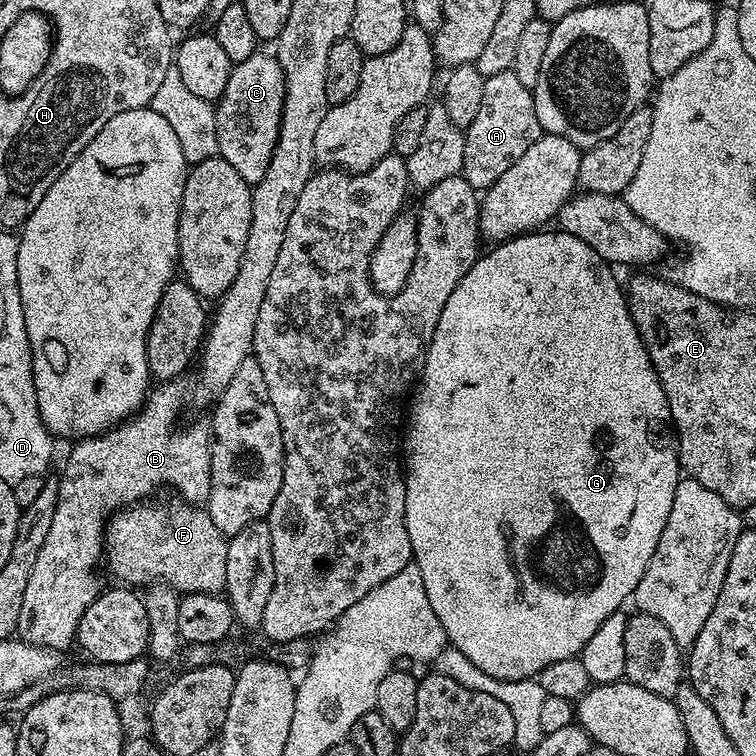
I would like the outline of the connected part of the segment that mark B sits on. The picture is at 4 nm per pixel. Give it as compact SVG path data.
M160 382L155 385L148 393L148 399L144 401L143 408L136 413L135 416L119 423L115 428L108 429L107 432L101 432L99 436L81 439L72 448L72 453L68 456L68 461L64 464L64 473L58 476L60 489L58 490L58 506L54 506L54 523L50 525L50 531L46 534L46 542L42 542L42 550L38 550L38 559L34 561L34 571L30 574L30 582L26 582L26 595L22 598L22 614L18 617L18 626L16 627L19 639L25 640L28 644L34 646L42 646L43 648L55 648L57 650L65 650L71 644L77 643L76 631L80 625L82 614L86 614L96 597L102 591L100 580L95 576L96 563L101 563L102 553L106 548L106 521L110 514L117 510L131 506L137 502L144 502L149 499L148 496L155 490L156 486L162 484L173 484L178 491L181 492L183 499L195 506L207 505L208 495L212 489L212 433L209 425L192 424L189 428L184 428L181 432L176 432L176 419L180 416L180 407L184 404L184 392L179 388L176 382Z

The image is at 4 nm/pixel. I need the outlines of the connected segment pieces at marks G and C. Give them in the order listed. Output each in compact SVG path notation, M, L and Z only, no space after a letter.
M537 230L522 236L513 236L510 240L497 243L493 252L488 252L477 259L476 265L467 272L454 286L454 294L442 306L442 318L438 318L438 326L434 330L434 338L428 347L424 370L418 380L418 387L410 400L406 412L406 431L402 436L402 448L406 453L406 530L412 543L412 559L422 570L422 583L426 586L426 598L430 598L430 606L434 606L434 614L438 614L438 622L442 622L442 630L447 643L457 648L466 658L478 666L487 675L500 680L526 680L539 677L541 670L554 662L562 662L571 656L579 657L581 650L590 642L594 630L610 618L610 614L621 611L624 603L629 603L635 593L642 574L646 574L646 566L650 566L650 558L654 558L654 546L658 546L658 538L662 538L662 530L666 526L666 518L670 518L670 505L674 503L674 490L682 478L678 437L672 422L672 415L666 402L666 394L662 390L662 382L650 362L650 354L634 326L634 318L628 309L628 297L625 289L616 281L613 265L603 260L582 238L574 238L574 234L563 230L548 232Z
M257 54L233 65L226 90L215 105L219 155L255 186L262 182L276 149L284 109L284 71L275 55Z

